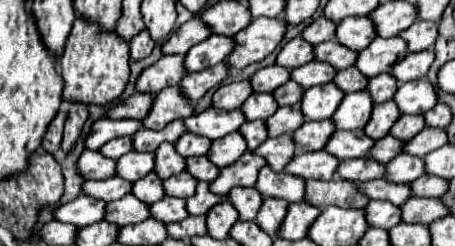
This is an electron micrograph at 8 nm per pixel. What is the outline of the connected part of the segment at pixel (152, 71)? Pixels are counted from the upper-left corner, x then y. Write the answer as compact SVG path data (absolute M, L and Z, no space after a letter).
M162 55L158 63L142 71L136 81L136 91L160 93L170 85L178 85L186 75L184 57L186 55Z

